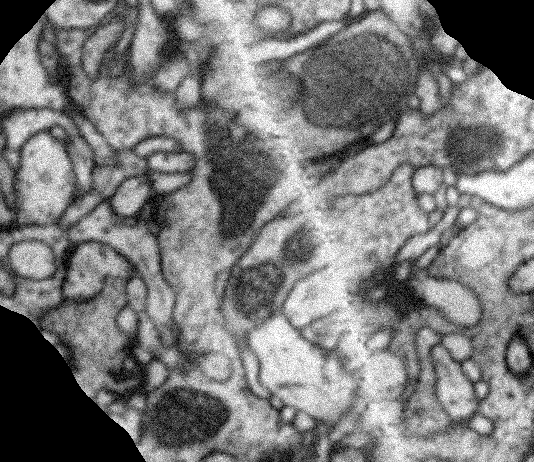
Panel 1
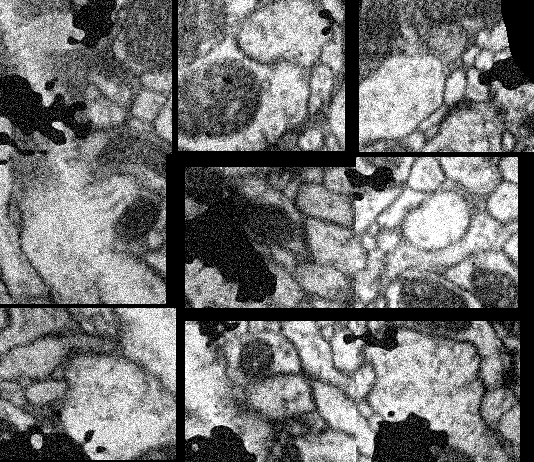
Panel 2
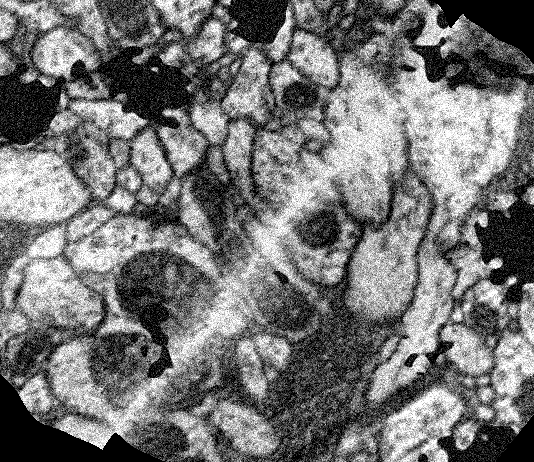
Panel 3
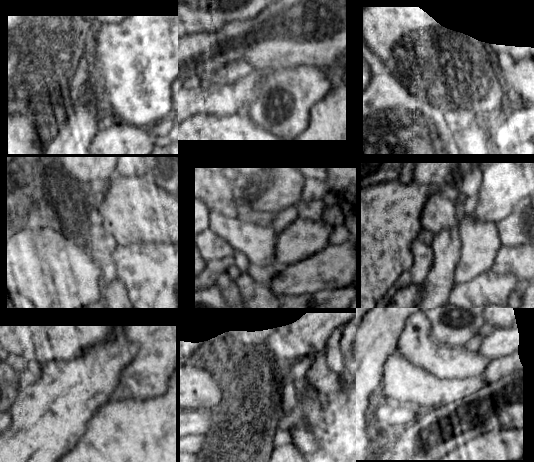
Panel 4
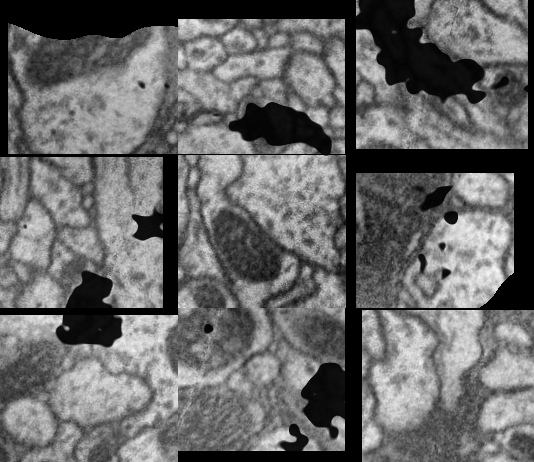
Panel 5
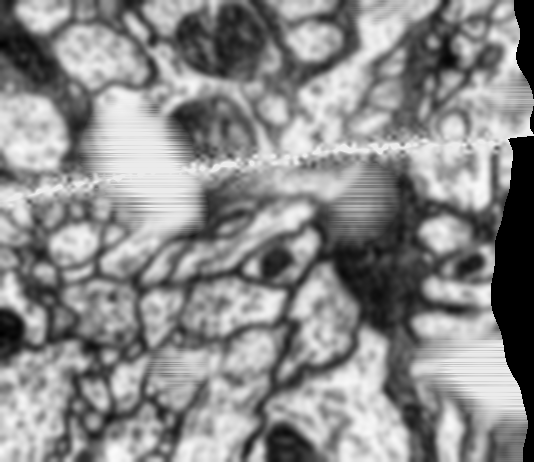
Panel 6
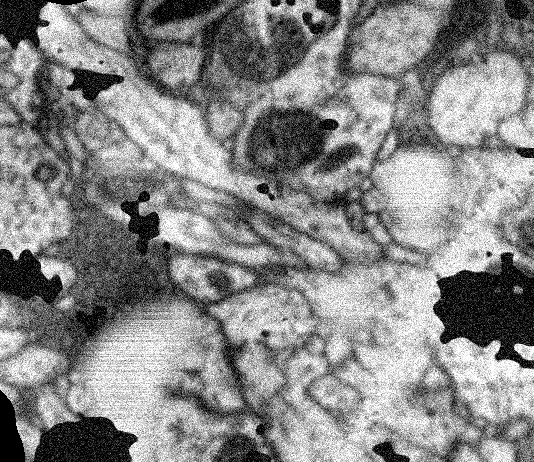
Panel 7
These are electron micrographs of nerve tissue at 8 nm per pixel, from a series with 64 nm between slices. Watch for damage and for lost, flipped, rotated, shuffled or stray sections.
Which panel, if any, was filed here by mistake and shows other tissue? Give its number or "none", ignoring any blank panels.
1

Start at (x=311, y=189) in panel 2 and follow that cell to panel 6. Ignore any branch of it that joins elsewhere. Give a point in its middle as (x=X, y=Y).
(x=75, y=242)

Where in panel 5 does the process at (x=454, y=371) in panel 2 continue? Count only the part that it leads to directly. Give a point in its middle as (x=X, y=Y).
(x=290, y=182)

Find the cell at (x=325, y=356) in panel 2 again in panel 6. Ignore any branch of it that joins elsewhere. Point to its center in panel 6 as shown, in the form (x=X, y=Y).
(x=159, y=306)

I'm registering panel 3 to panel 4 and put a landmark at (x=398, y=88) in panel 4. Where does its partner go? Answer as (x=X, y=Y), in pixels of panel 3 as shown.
(x=123, y=332)

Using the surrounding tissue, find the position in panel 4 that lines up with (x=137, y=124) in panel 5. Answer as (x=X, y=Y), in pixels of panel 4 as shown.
(x=358, y=453)

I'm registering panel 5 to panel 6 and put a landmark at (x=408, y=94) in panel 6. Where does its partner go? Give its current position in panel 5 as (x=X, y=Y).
(x=376, y=297)

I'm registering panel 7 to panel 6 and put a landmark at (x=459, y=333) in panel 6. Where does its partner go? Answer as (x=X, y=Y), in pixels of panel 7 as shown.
(x=47, y=379)

